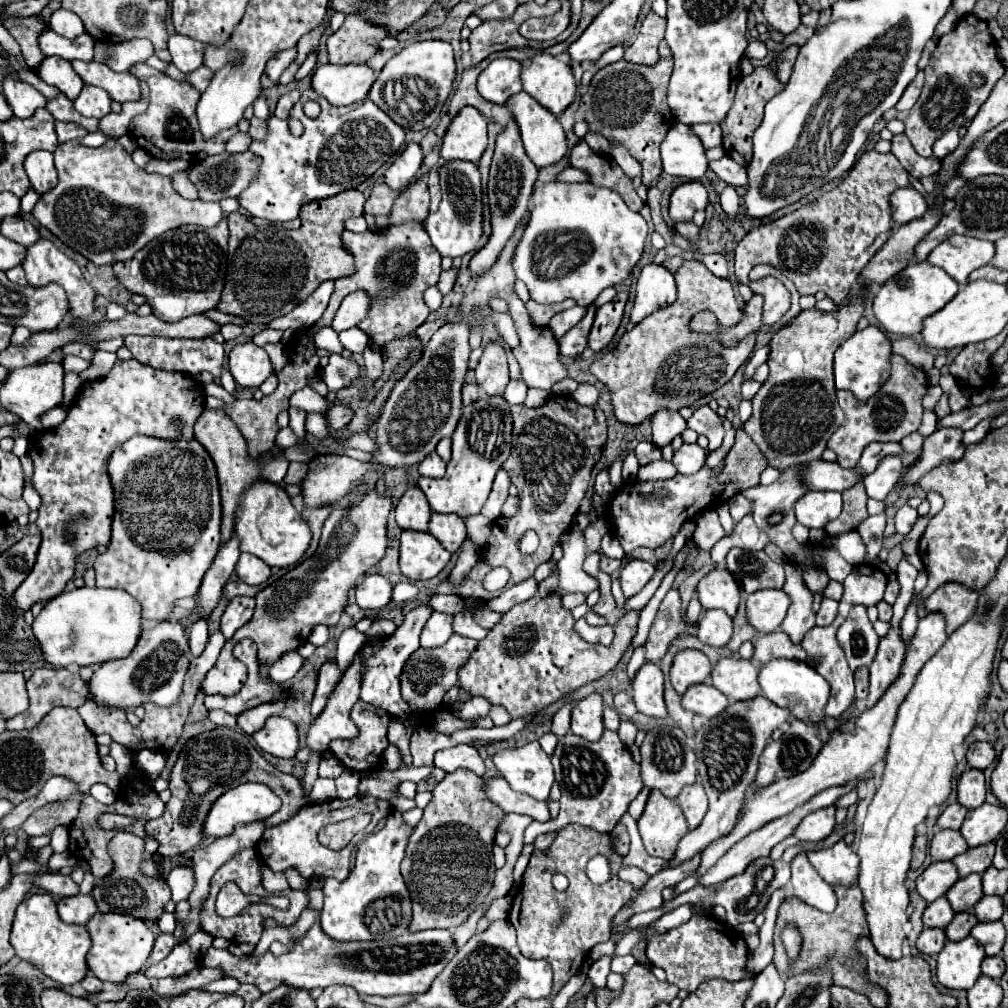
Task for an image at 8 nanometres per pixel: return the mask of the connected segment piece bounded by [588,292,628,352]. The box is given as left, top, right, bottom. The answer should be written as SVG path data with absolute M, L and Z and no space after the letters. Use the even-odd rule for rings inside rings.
M618 292L612 302L598 308L596 320L594 320L594 326L590 330L590 338L588 338L588 346L594 352L604 350L612 342L612 338L614 338L620 322L622 322L622 316L624 316L626 300L628 300L628 294Z

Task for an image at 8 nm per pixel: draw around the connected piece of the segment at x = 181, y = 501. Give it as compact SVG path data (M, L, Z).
M130 438L110 458L108 472L116 486L116 518L106 554L94 560L96 586L120 588L142 606L142 618L168 620L174 602L194 596L220 548L220 494L216 468L208 452L196 442L160 442L158 438Z

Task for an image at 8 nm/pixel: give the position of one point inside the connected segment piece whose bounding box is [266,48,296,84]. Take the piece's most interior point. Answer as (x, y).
(274, 68)

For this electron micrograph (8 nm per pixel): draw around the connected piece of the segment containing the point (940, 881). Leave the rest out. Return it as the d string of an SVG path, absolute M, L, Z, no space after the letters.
M932 862L916 880L916 890L926 902L944 896L958 880L958 870L952 862Z

